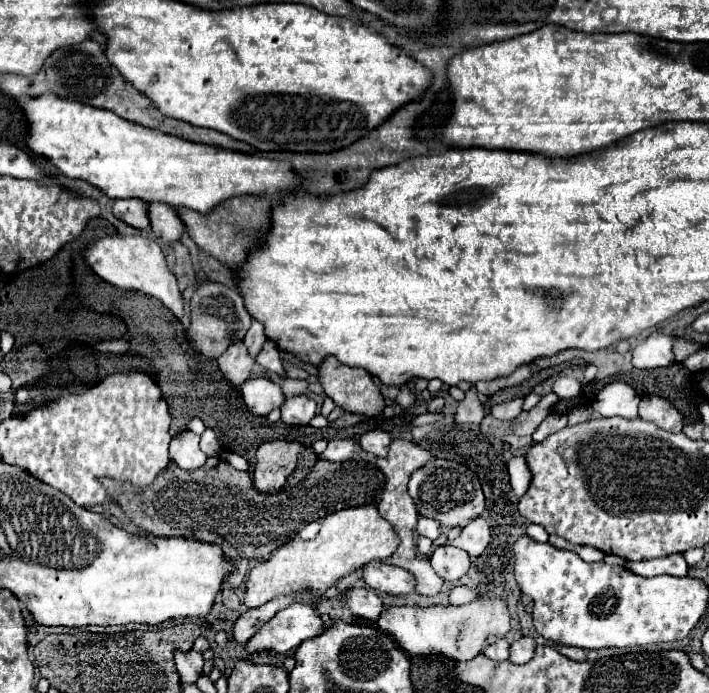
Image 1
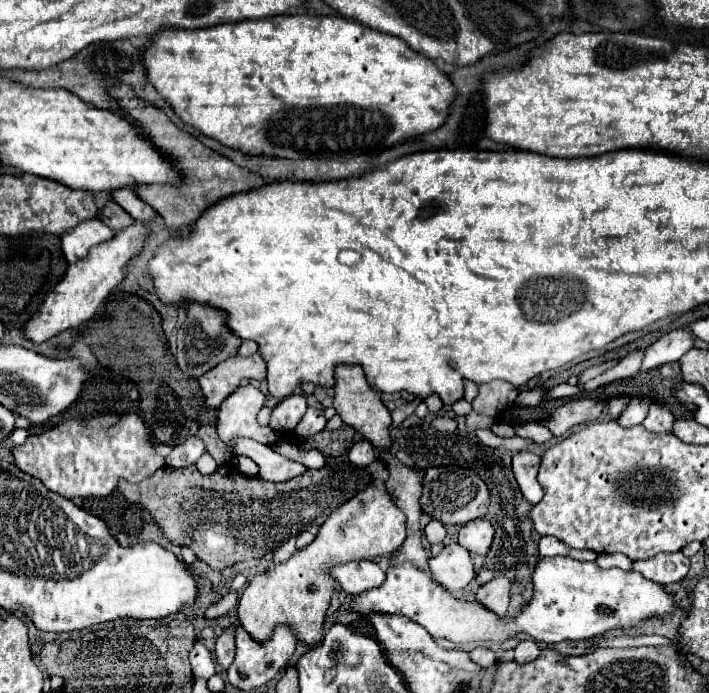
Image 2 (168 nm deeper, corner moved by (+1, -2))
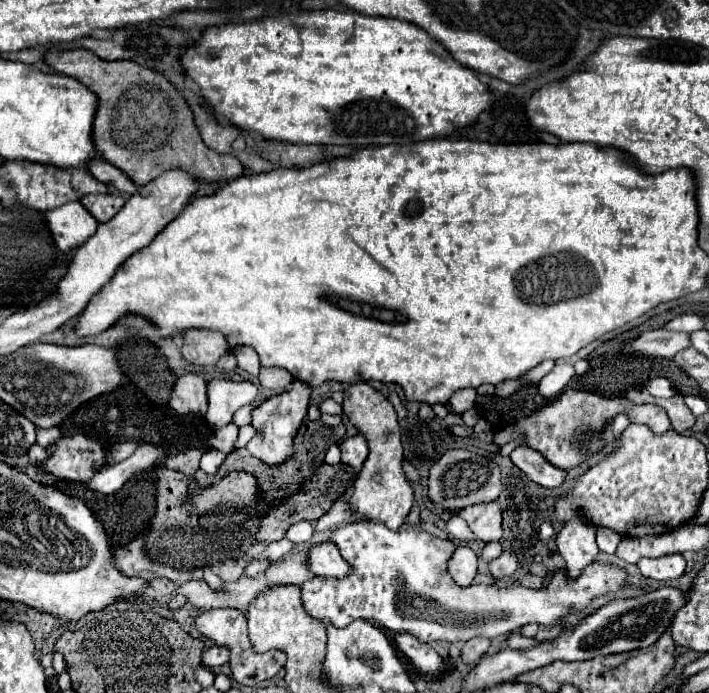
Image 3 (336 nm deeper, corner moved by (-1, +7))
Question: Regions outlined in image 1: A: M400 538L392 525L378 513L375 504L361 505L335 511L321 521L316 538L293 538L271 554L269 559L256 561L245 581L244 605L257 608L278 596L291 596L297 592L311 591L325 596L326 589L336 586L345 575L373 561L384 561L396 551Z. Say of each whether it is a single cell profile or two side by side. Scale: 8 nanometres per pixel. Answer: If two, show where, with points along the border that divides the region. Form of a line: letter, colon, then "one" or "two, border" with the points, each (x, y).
A: one

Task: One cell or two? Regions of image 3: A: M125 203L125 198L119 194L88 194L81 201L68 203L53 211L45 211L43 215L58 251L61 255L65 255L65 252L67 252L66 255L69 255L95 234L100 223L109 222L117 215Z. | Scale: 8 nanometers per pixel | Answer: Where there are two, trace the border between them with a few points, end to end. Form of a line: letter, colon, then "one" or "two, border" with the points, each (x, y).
A: two, border (80, 201), (89, 212), (100, 222)

